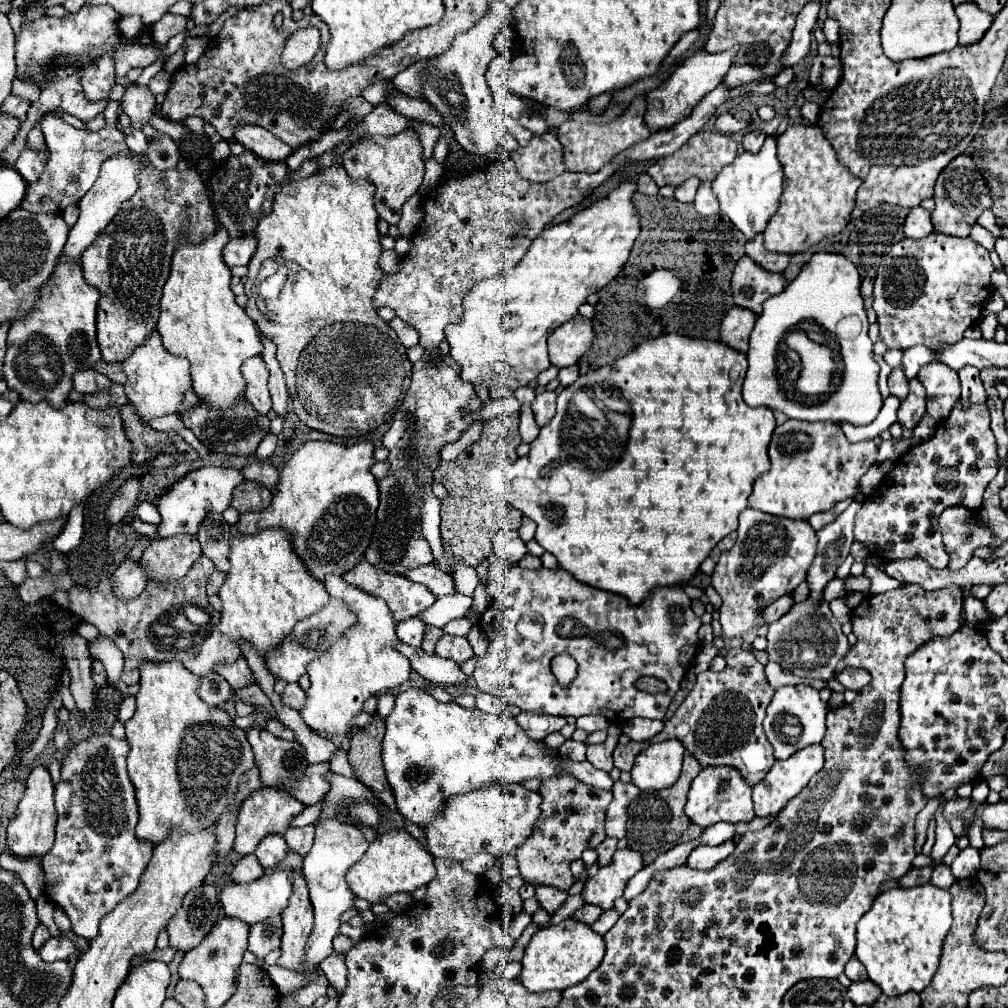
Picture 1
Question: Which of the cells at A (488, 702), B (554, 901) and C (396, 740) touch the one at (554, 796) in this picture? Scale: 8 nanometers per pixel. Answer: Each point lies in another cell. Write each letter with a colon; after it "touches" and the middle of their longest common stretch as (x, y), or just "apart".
A: apart
B: touches (553, 885)
C: touches (577, 779)

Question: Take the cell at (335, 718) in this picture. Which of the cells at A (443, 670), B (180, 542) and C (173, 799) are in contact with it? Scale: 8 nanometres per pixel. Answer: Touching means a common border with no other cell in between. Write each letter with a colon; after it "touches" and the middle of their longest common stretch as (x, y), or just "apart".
A: touches (403, 655)
B: apart
C: apart

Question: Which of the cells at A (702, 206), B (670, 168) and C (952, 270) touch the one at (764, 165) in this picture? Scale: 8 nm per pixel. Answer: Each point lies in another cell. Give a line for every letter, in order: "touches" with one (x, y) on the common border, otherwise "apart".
A: touches (714, 196)
B: touches (723, 167)
C: apart

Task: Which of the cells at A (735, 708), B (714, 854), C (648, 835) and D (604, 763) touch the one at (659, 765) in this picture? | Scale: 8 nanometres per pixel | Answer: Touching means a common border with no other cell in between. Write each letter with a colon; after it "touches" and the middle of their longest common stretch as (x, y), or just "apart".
A: touches (647, 747)
B: apart
C: touches (675, 780)
D: apart

